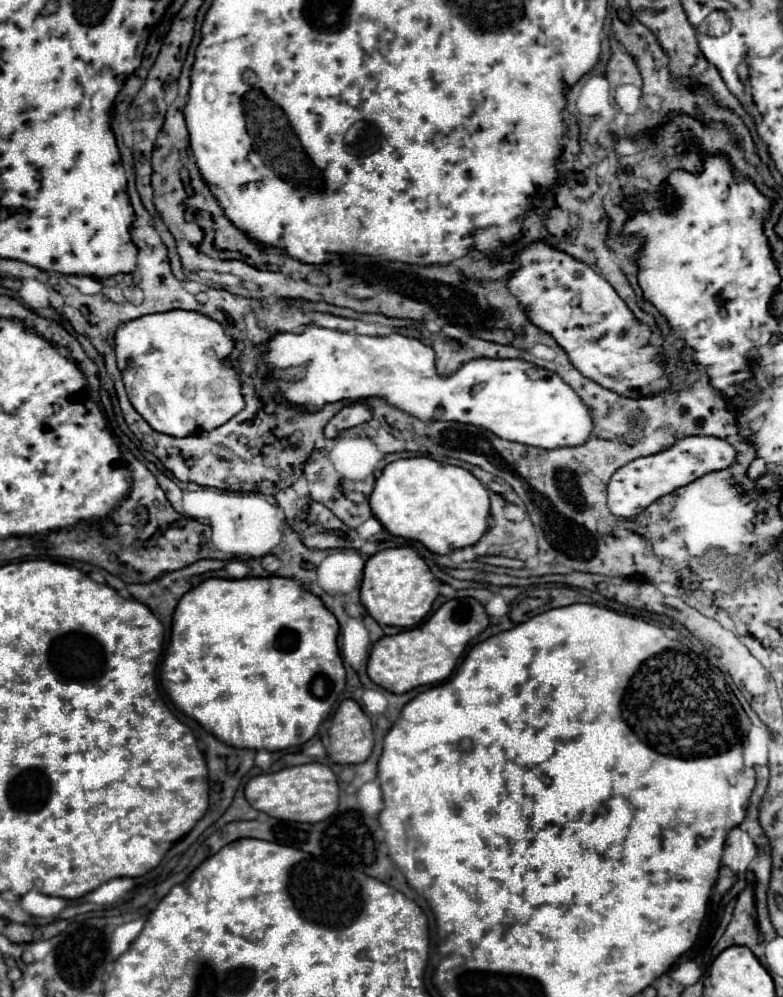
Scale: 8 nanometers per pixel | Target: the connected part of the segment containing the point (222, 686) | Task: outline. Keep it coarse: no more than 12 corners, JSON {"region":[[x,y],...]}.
{"region":[[207,578],[161,686],[217,740],[311,740],[345,688],[293,578]]}

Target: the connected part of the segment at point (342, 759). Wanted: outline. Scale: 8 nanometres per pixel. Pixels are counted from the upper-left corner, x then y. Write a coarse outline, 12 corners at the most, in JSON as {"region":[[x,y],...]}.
{"region":[[343,700],[329,728],[329,756],[361,764],[373,750],[371,720]]}

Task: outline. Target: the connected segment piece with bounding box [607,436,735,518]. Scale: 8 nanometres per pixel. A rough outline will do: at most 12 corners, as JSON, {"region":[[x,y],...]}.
{"region":[[681,438],[611,476],[609,508],[631,518],[657,498],[729,466],[735,450]]}

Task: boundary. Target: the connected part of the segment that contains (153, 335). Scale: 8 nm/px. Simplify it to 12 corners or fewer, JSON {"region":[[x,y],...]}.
{"region":[[189,310],[123,322],[117,366],[157,432],[245,408],[223,326]]}

